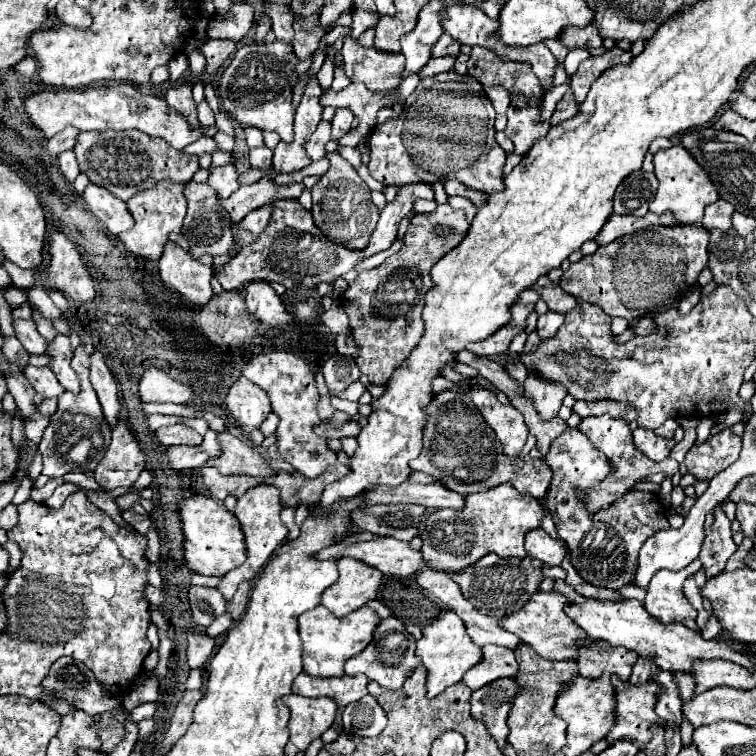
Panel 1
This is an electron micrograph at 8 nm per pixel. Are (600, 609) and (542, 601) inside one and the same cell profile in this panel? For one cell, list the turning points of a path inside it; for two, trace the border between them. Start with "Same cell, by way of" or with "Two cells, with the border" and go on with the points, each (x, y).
Two cells, with the border (556, 591), (571, 600), (571, 605), (565, 608), (565, 612), (579, 628), (587, 632), (591, 640)

